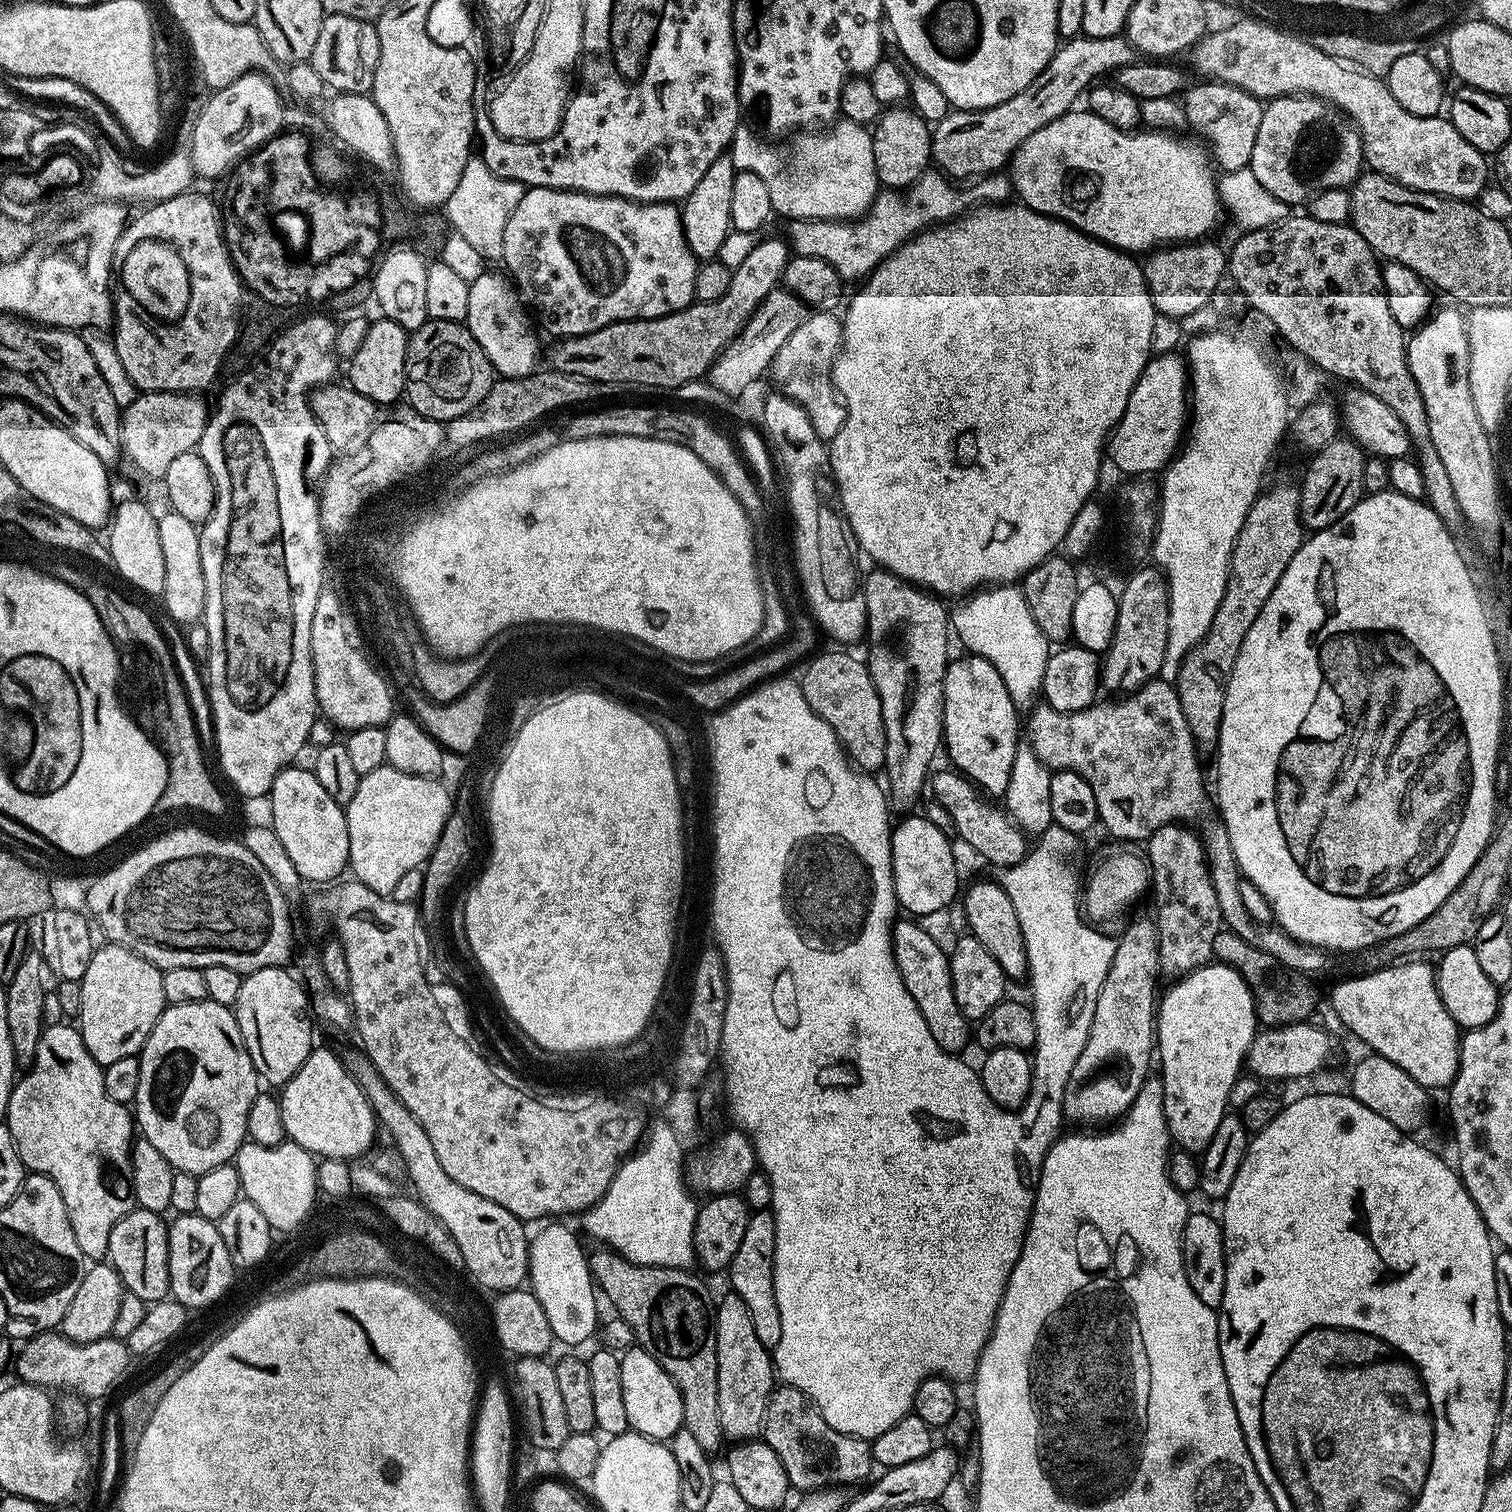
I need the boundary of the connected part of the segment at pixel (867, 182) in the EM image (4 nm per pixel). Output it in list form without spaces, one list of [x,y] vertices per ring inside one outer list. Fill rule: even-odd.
[[[843,118],[837,119],[823,130],[801,130],[787,141],[788,148],[775,148],[767,139],[759,140],[747,126],[736,129],[730,145],[734,166],[741,172],[753,172],[766,182],[770,190],[772,211],[777,217],[789,220],[855,220],[863,216],[872,205],[872,198],[881,187],[874,166],[871,131],[863,124],[855,124]]]

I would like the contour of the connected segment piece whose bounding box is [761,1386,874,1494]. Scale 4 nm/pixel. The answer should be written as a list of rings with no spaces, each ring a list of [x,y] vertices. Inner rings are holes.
[[[780,1386],[768,1397],[768,1409],[761,1424],[761,1437],[764,1443],[778,1454],[782,1466],[788,1475],[789,1485],[793,1489],[801,1488],[801,1493],[809,1493],[813,1489],[834,1488],[837,1485],[856,1486],[859,1480],[864,1480],[874,1469],[872,1459],[872,1446],[867,1440],[859,1436],[842,1434],[822,1418],[822,1414],[815,1404],[808,1399],[797,1388]]]

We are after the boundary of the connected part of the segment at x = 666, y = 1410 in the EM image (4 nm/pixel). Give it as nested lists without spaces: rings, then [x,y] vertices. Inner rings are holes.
[[[633,1346],[620,1356],[622,1366],[622,1398],[626,1402],[626,1422],[629,1429],[651,1440],[671,1441],[673,1434],[684,1427],[682,1394],[674,1386],[674,1378],[658,1366],[644,1348]]]

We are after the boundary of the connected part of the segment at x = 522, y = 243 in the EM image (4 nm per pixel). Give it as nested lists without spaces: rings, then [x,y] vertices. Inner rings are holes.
[[[530,188],[525,191],[522,202],[514,206],[514,214],[510,214],[510,222],[506,222],[504,235],[503,267],[507,275],[514,281],[514,287],[520,293],[521,300],[540,319],[539,327],[555,338],[585,336],[599,328],[617,324],[620,320],[649,320],[655,316],[665,316],[677,312],[693,303],[695,294],[695,274],[698,261],[684,237],[680,208],[671,204],[640,204],[637,200],[627,200],[621,196],[595,196],[589,192],[567,192],[557,188]]]

